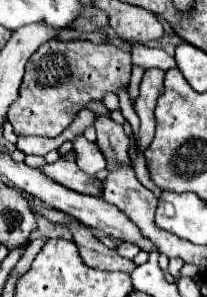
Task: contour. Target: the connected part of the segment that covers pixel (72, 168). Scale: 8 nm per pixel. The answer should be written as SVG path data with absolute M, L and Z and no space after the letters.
M75 151L65 153L57 163L43 165L41 171L45 175L49 175L51 179L55 179L57 183L61 183L63 187L67 187L67 189L73 189L73 191L85 193L85 195L99 195L101 187L97 183L93 183L91 177L79 169Z

